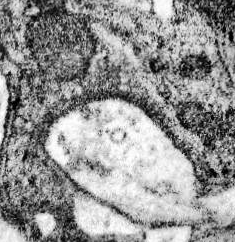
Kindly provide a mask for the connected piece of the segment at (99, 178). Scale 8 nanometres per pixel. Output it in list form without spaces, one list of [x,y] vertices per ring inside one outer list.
[[[122,96],[80,102],[70,112],[52,120],[44,148],[48,158],[54,160],[78,188],[136,222],[158,226],[184,220],[192,220],[194,224],[208,220],[208,214],[198,212],[198,208],[190,204],[202,190],[192,160],[140,102]]]

